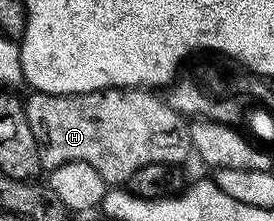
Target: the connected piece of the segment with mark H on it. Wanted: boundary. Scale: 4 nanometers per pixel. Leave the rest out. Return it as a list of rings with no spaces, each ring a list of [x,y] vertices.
[[[105,88],[102,92],[78,92],[77,94],[49,94],[48,92],[32,91],[30,95],[31,97],[26,97],[25,107],[29,126],[39,144],[39,162],[44,169],[50,170],[65,162],[89,162],[89,166],[93,166],[93,170],[97,170],[97,174],[101,174],[101,178],[105,178],[107,185],[123,186],[126,185],[128,178],[137,174],[137,170],[141,170],[141,166],[149,166],[153,162],[182,165],[183,159],[187,155],[189,157],[192,155],[191,130],[188,121],[181,114],[177,114],[177,110],[170,108],[162,95],[156,94],[154,91],[142,88]]]

